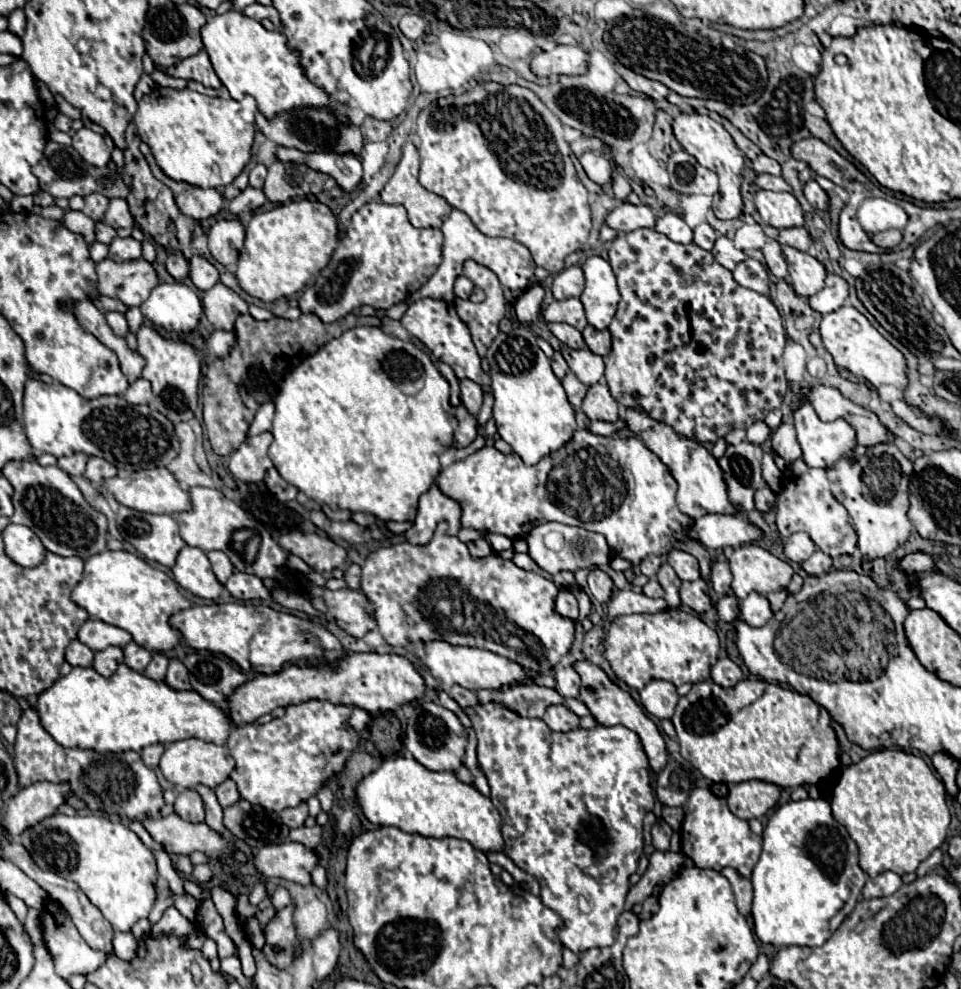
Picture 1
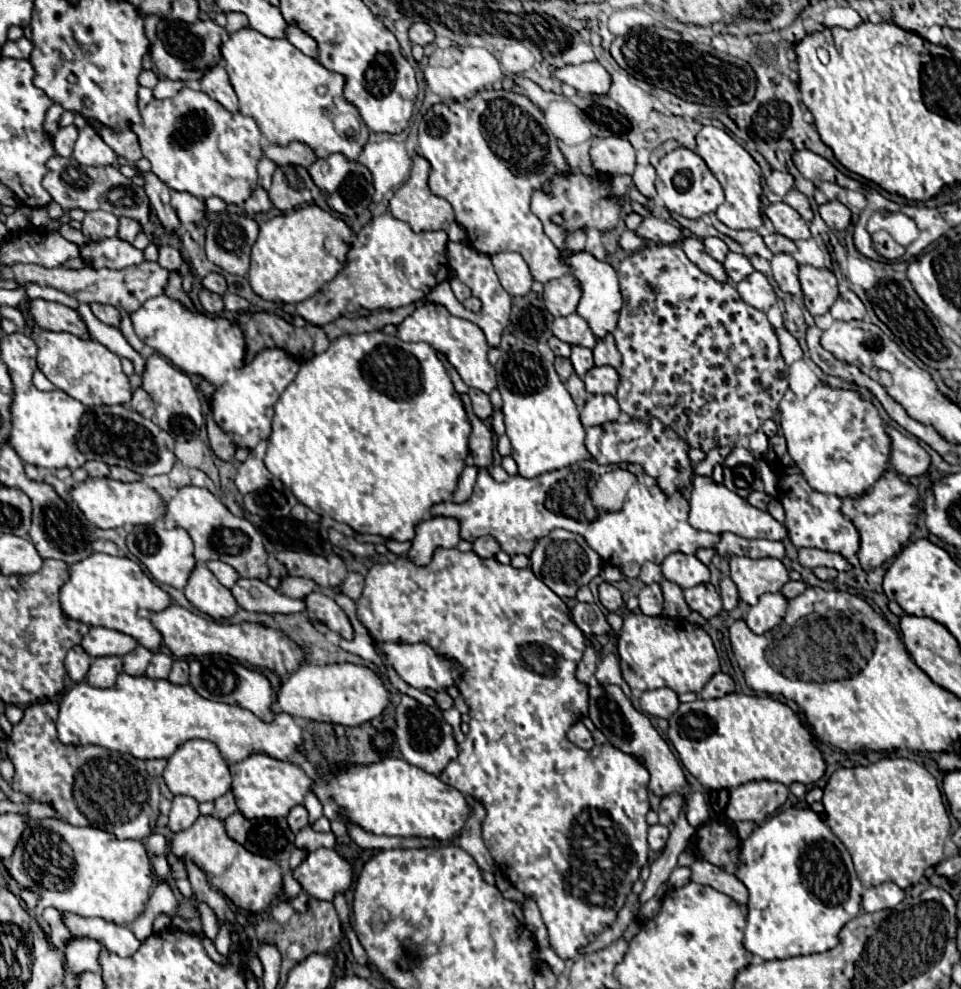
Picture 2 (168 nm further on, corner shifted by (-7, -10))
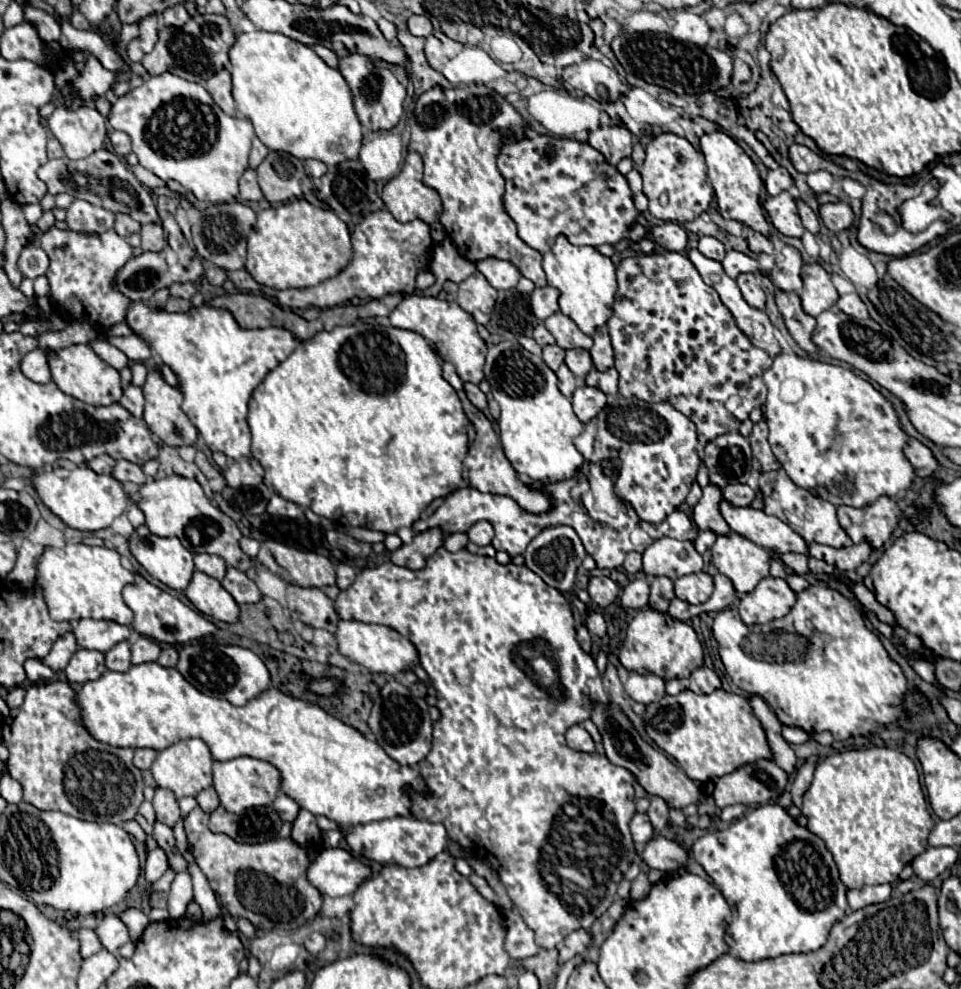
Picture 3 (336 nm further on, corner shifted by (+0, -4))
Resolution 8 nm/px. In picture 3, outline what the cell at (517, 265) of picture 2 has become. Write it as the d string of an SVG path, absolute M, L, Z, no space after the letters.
M495 257L481 261L481 273L495 289L513 289L521 279L519 269L511 261L501 261Z

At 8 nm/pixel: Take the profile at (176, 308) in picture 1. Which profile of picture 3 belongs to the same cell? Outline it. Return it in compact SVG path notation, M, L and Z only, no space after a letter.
M133 301L127 309L127 325L133 329L135 335L139 335L161 359L165 365L169 365L177 377L179 377L179 391L183 391L185 401L183 409L187 417L193 421L193 425L203 435L207 447L211 451L223 451L231 459L241 459L251 455L251 429L247 423L249 413L249 399L257 385L267 377L269 371L273 371L281 361L285 361L293 349L297 347L297 339L287 331L279 327L267 327L267 329L241 329L229 309L223 307L191 307L187 313L167 313L165 309L151 309L141 301Z

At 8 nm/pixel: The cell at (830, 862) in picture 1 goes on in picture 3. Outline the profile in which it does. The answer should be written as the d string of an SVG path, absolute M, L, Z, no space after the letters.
M775 803L753 809L733 821L727 829L705 833L693 843L693 857L719 885L733 911L733 920L725 931L725 941L743 961L817 951L825 945L831 927L845 917L847 889L839 877L833 855L825 849L825 841L821 841L807 827L801 827L795 817Z

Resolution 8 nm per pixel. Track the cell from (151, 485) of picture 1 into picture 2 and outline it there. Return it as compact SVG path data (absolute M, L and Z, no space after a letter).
M86 479L82 483L76 483L68 491L72 503L78 505L82 515L98 529L116 529L124 525L150 525L160 519L160 507L164 501L160 495L150 489L142 481L134 483L122 483L114 479Z

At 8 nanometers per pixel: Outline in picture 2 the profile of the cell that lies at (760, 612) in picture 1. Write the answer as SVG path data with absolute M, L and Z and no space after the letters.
M764 593L760 601L748 611L746 625L756 635L762 635L784 619L786 607L788 607L788 599L782 593Z

